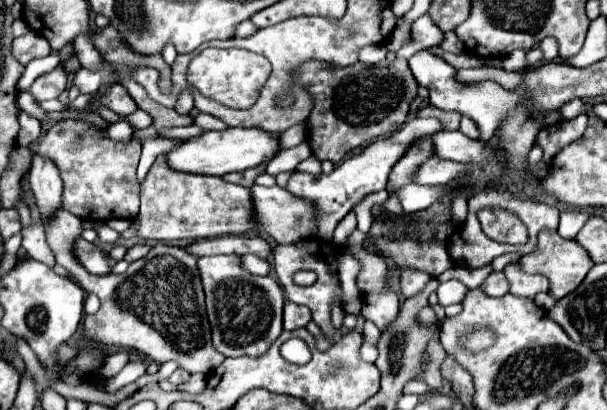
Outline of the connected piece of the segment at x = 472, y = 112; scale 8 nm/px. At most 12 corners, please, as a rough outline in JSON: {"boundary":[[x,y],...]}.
{"boundary":[[429,50],[409,58],[415,80],[441,110],[493,138],[517,94],[489,80],[455,82],[455,68]]}

